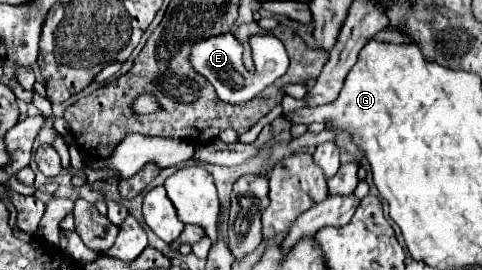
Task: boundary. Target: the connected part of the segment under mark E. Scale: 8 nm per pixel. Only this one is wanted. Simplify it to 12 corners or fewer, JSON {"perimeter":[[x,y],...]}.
{"perimeter":[[232,34],[194,44],[192,66],[222,102],[244,104],[266,88],[244,68]]}

